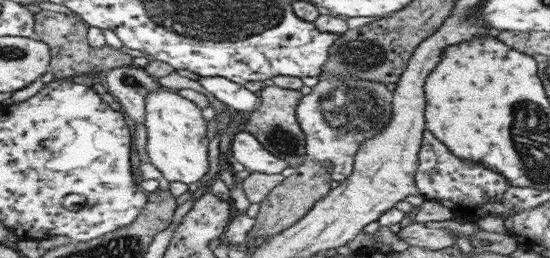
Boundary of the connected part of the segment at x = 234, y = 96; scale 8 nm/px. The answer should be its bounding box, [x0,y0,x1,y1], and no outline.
[197,77,259,113]

